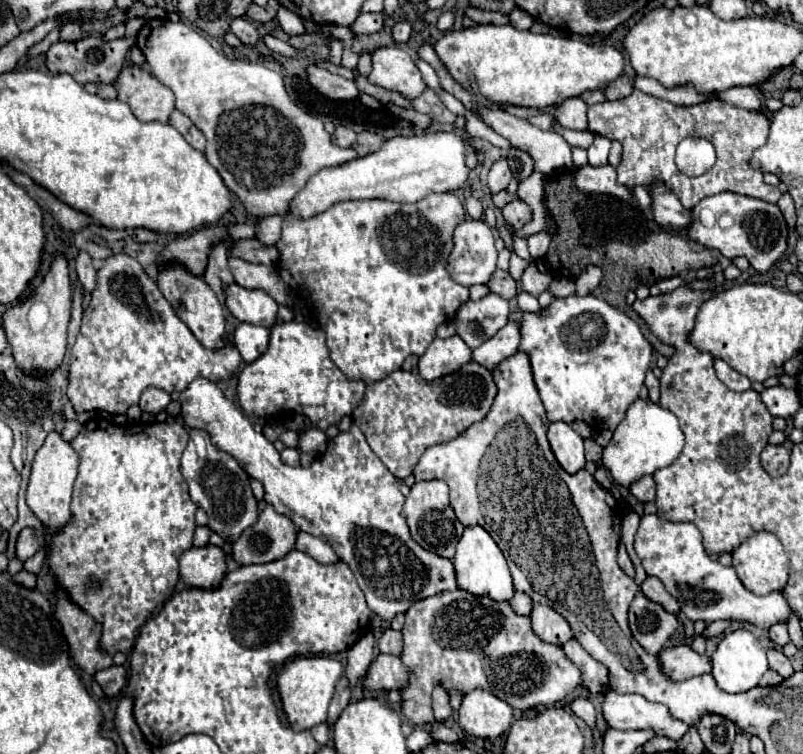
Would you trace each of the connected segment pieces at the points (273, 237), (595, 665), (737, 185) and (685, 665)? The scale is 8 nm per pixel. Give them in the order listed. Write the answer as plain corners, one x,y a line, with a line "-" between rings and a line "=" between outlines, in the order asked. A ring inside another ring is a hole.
271,215
261,219
257,225
257,239
261,239
263,243
275,245
281,239
281,223
283,223
281,215
=
571,639
569,643
563,645
565,653
569,655
569,659
573,659
573,663
577,663
577,667
581,667
583,673
583,685
591,691
591,693
601,693
605,689
609,689
609,671
603,663
595,661
581,645
577,639
=
633,91
633,95
625,97
625,99
617,99
617,101
605,101
605,103
597,103
589,107
589,131
595,135
603,135
607,139
617,139
623,145
623,157
621,163
617,165
617,181
621,185
627,187
635,187
635,185
645,185
649,187
649,183
661,179
663,183
667,183
673,193
679,197
679,201
683,203
685,209
693,209
701,199
709,197
709,195
717,195
721,191
733,191
733,193
741,193
741,195
749,195
755,199
763,199
767,203
777,203
781,197
781,191
773,185
765,185
763,183
763,173
755,167
749,165
749,159
753,157
753,151
761,145
765,145
767,135
769,135
769,121
761,111
747,111
747,109
737,109
729,103
723,103
719,99
715,101
707,101
707,103
699,103
699,105
691,105
691,107
683,107
683,105
673,105
669,101
663,101
659,97
647,95
643,91
-
685,137
701,137
701,139
709,139
711,145
715,147
715,151
719,153
719,161
703,175
699,177
689,177
685,173
681,173
675,165
675,147
681,139
=
677,645
663,649
659,655
659,665
661,671
671,679
671,681
685,681
695,675
711,673
711,661
705,655
695,653
687,645

